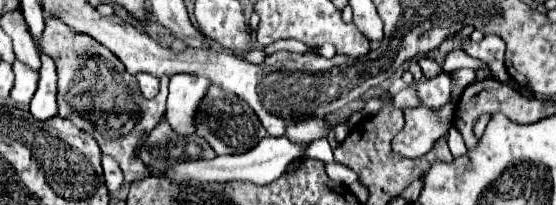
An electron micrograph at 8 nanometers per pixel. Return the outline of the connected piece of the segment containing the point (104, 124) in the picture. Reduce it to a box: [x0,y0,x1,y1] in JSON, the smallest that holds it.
[41,16,167,182]

